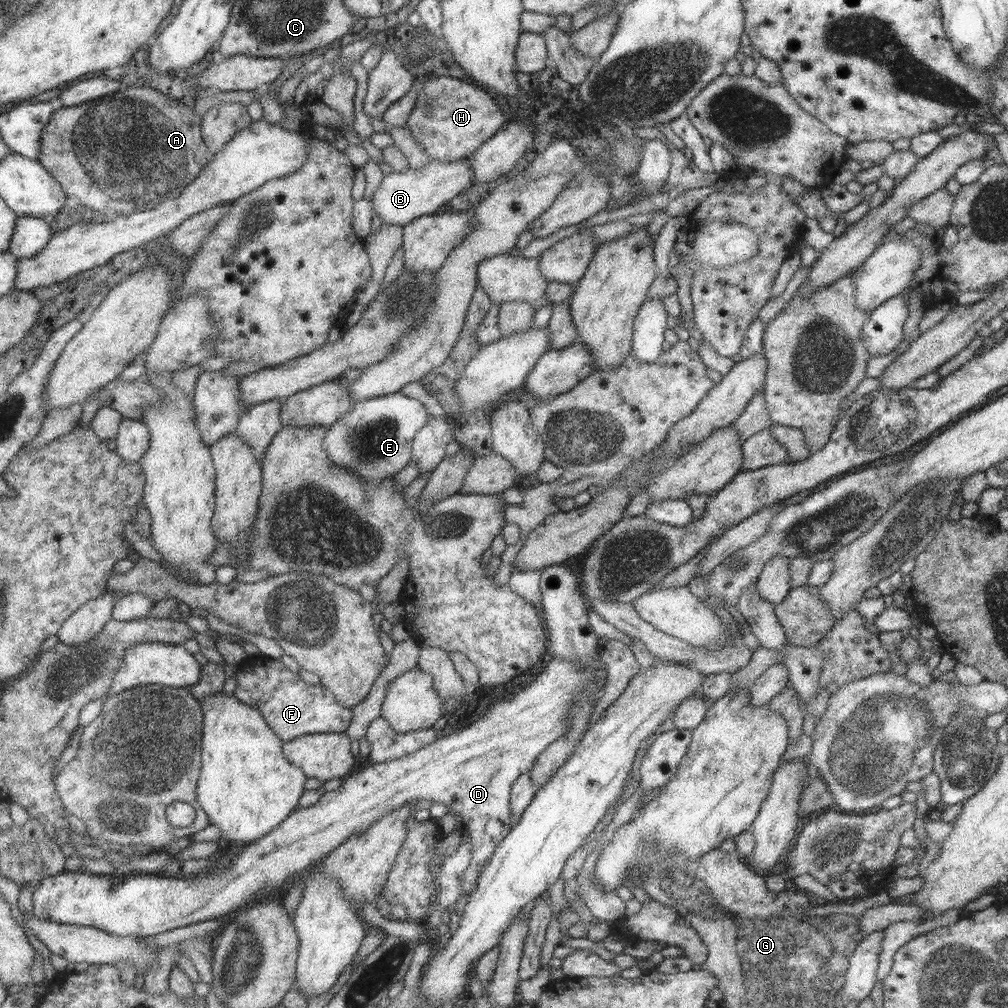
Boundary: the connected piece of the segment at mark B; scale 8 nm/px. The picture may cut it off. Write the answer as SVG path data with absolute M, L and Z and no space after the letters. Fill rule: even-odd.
M469 158L451 162L431 159L421 168L408 168L405 172L393 172L383 175L379 187L372 194L373 220L381 224L406 225L421 215L435 213L439 206L455 198L471 185L473 171Z

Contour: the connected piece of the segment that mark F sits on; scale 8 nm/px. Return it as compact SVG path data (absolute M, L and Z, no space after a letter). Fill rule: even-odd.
M247 656L234 672L237 681L232 692L243 704L256 708L269 728L282 740L317 733L343 733L349 726L352 709L341 706L333 693L320 684L307 684L296 672L289 671L279 659Z

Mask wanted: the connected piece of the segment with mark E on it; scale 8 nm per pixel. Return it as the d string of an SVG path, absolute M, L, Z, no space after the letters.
M399 392L367 398L354 404L351 411L327 428L321 447L329 460L341 468L349 468L372 485L396 472L412 458L412 441L427 422L427 410Z

